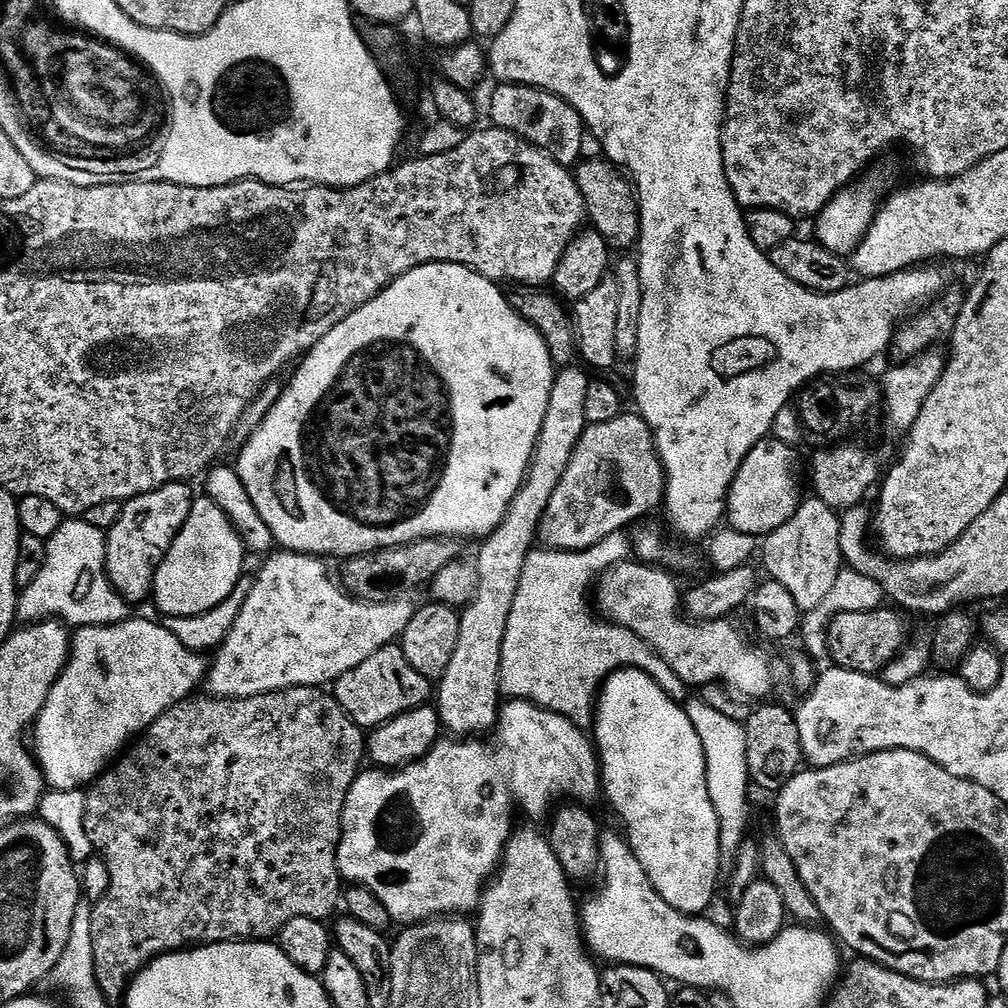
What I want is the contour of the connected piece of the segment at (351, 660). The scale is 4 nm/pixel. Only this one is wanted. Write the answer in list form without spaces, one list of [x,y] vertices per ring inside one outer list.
[[[276,550],[261,564],[264,565],[256,580],[251,581],[252,589],[230,634],[215,649],[206,672],[207,691],[222,700],[241,700],[267,692],[281,692],[287,688],[331,685],[342,674],[354,670],[354,666],[362,666],[370,654],[378,654],[378,650],[386,645],[397,643],[403,637],[414,611],[414,604],[408,598],[381,604],[367,604],[364,600],[356,599],[344,591],[334,576],[332,581],[324,565],[327,563],[318,556]]]

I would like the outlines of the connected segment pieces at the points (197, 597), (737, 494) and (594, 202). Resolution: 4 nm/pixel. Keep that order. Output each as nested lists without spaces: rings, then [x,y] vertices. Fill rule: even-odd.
[[[207,498],[193,499],[190,518],[186,518],[182,530],[174,538],[152,583],[151,599],[156,600],[159,615],[193,616],[226,602],[245,575],[244,556],[246,549],[242,538],[238,530],[234,530],[230,518],[222,514],[222,508]]]
[[[765,438],[746,454],[728,491],[726,520],[730,527],[742,530],[742,534],[763,538],[778,530],[778,526],[790,522],[802,499],[800,472],[796,469],[800,460],[796,457],[796,450],[784,440]]]
[[[601,158],[597,160],[581,159],[575,165],[574,175],[578,190],[584,199],[587,223],[595,232],[602,234],[609,249],[635,249],[640,238],[640,205],[633,185],[626,179],[625,173],[617,165]]]

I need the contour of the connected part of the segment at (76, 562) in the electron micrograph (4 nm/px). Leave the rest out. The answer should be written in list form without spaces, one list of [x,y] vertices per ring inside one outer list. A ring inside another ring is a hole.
[[[68,518],[46,543],[48,549],[42,571],[28,588],[19,593],[16,601],[16,614],[21,621],[55,618],[68,626],[93,628],[99,624],[121,624],[129,619],[129,605],[112,591],[104,568],[108,545],[105,533],[90,526],[83,518]]]

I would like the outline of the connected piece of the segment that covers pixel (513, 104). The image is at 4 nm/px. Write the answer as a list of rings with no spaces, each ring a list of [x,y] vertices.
[[[500,84],[492,92],[491,123],[497,128],[520,136],[527,144],[533,144],[535,148],[547,152],[560,164],[572,166],[581,159],[579,150],[582,136],[586,132],[584,120],[566,101],[555,96],[553,92],[545,92],[543,88],[530,88],[526,84]]]

